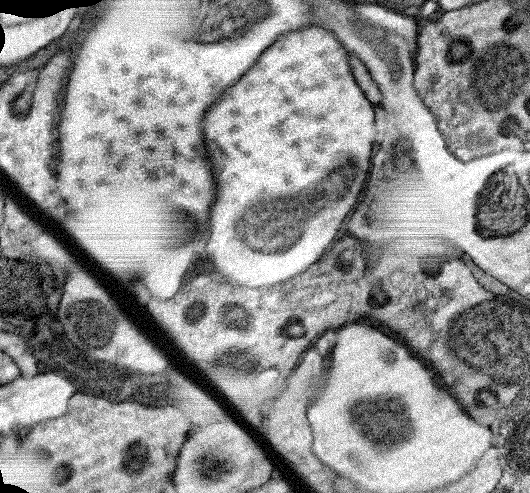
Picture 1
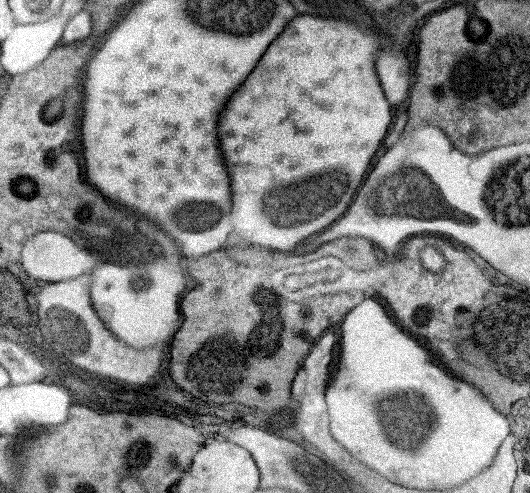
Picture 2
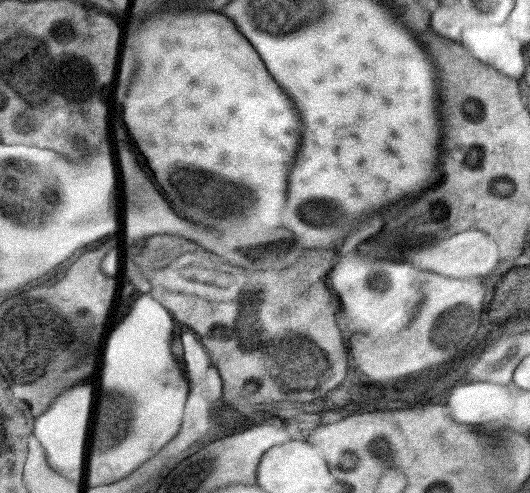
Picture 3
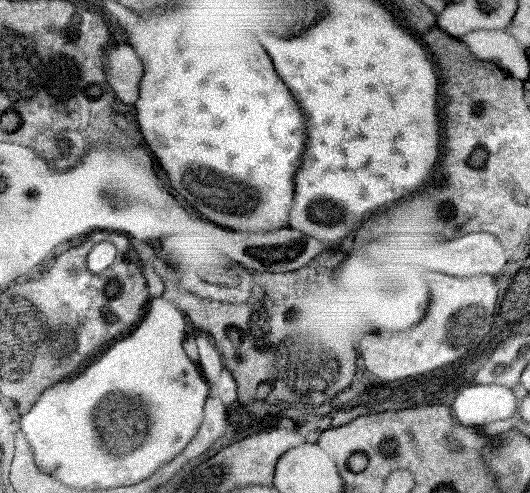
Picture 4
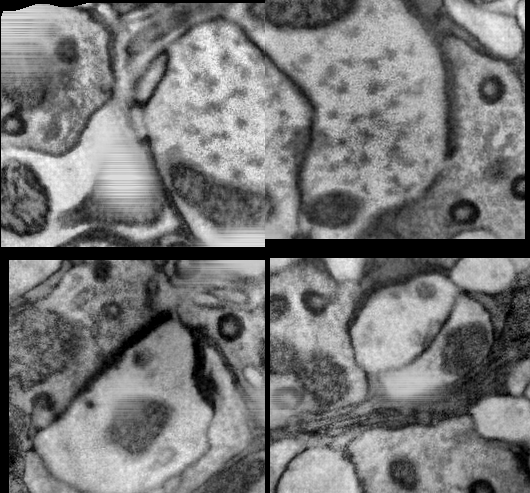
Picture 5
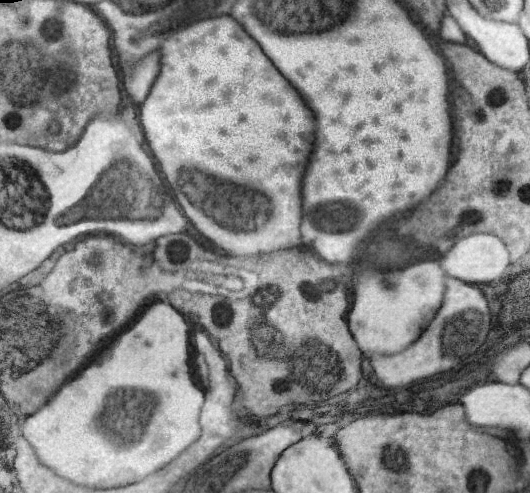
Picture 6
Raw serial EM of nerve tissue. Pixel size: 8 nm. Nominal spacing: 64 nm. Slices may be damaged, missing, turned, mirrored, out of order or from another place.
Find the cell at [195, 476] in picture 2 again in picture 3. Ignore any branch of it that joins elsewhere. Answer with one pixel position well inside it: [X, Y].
[294, 474]

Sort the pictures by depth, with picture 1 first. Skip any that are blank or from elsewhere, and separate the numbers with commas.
1, 5, 6, 2, 3, 4

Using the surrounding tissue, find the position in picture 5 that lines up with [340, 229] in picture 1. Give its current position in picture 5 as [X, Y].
[179, 224]

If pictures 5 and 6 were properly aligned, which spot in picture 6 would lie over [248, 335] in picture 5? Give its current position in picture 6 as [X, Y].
[240, 322]

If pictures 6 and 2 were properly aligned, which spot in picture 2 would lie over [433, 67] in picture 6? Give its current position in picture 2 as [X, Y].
[96, 67]

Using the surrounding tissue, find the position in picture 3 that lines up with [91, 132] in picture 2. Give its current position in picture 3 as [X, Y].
[433, 131]

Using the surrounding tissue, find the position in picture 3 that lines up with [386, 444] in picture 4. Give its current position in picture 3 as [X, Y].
[378, 443]

